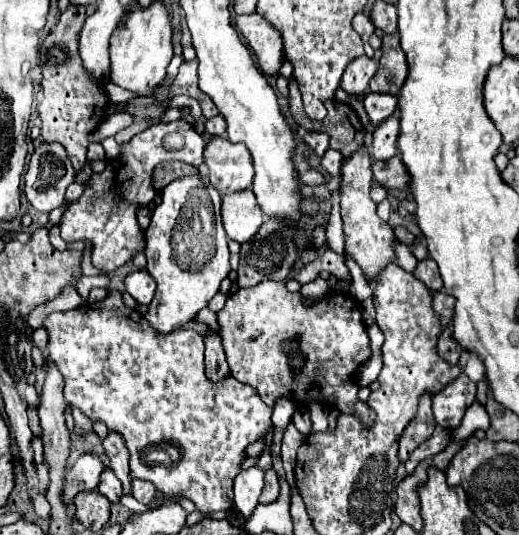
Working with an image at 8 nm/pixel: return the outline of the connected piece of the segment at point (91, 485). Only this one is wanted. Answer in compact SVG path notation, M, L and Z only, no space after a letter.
M90 452L80 456L78 462L74 464L74 468L70 468L64 476L64 490L62 490L64 504L70 506L74 502L74 496L82 490L96 490L104 468L106 468L106 464L98 456L94 456Z

